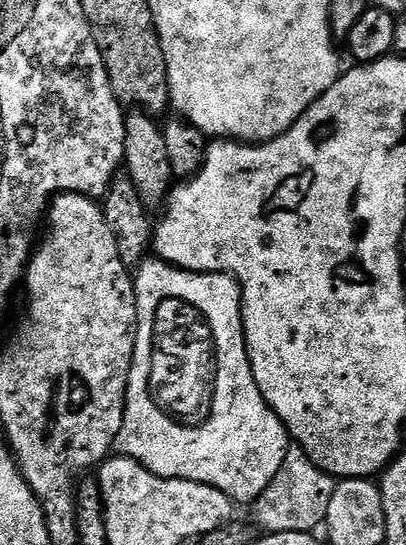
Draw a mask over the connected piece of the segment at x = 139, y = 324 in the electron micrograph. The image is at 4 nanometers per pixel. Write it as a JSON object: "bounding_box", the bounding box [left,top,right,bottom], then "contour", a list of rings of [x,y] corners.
{"bounding_box":[115,259,290,503],"contour":[[[148,259],[135,270],[134,284],[137,346],[150,343],[153,310],[162,299],[186,299],[211,320],[215,330],[214,347],[218,347],[219,392],[216,394],[215,414],[209,424],[191,430],[176,429],[176,425],[169,424],[157,408],[149,404],[149,397],[144,393],[144,376],[149,373],[146,361],[133,361],[122,431],[115,448],[159,477],[209,485],[222,491],[233,503],[256,502],[282,467],[290,438],[280,416],[266,403],[250,367],[239,281],[226,273],[195,273],[167,265],[159,259]]]}

